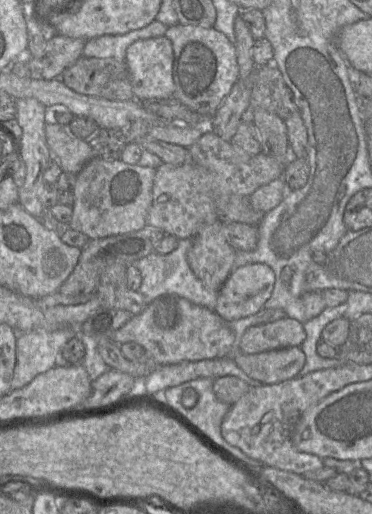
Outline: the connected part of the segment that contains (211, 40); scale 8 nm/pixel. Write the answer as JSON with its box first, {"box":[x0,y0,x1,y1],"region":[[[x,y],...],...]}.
{"box":[164,24,239,117],"region":[[[176,24],[170,26],[164,36],[171,41],[174,53],[173,97],[190,110],[213,117],[239,79],[235,45],[213,27]]]}

